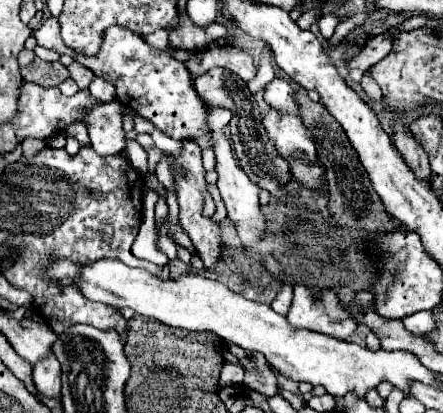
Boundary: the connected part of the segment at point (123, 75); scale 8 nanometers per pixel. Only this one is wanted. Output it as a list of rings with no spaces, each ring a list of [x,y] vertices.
[[[49,17],[43,21],[41,29],[33,31],[33,37],[41,47],[53,49],[61,55],[71,55],[77,63],[91,69],[97,77],[107,79],[117,89],[117,99],[131,107],[137,115],[151,121],[155,127],[159,127],[163,133],[167,133],[173,139],[201,139],[211,133],[207,115],[207,105],[199,99],[197,91],[191,83],[191,73],[185,63],[177,61],[169,51],[161,51],[151,47],[141,35],[125,29],[125,27],[109,27],[103,37],[103,45],[99,49],[99,55],[87,57],[71,47],[67,47],[59,35],[59,21],[55,17]]]

